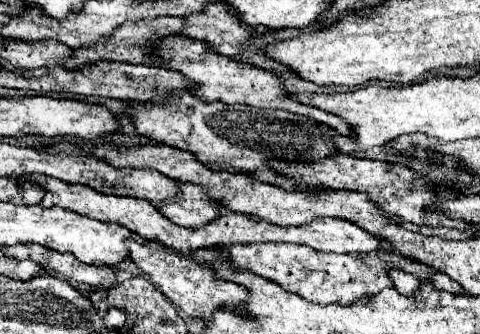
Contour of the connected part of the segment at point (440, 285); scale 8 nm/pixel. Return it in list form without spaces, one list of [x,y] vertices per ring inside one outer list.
[[[238,244],[238,246],[228,246],[228,252],[232,254],[232,266],[242,270],[252,270],[268,280],[282,284],[286,290],[294,290],[302,298],[318,304],[334,304],[334,302],[350,304],[360,298],[380,294],[384,288],[390,288],[394,284],[388,276],[388,272],[394,268],[400,268],[416,276],[418,280],[432,284],[436,290],[446,290],[450,294],[464,294],[462,286],[458,286],[458,282],[450,280],[446,274],[436,272],[434,268],[424,266],[412,258],[400,256],[396,252],[380,250],[358,258],[358,256],[322,254],[308,246],[296,246],[296,244]]]

